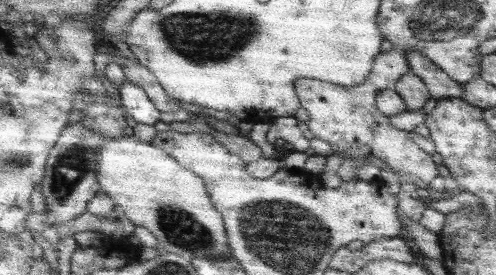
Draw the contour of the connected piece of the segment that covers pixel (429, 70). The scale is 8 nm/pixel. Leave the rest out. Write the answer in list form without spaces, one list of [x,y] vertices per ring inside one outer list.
[[[404,49],[400,53],[404,53],[408,57],[408,61],[412,65],[412,73],[418,73],[426,81],[426,85],[428,85],[428,89],[430,89],[434,99],[438,99],[438,101],[450,99],[450,97],[458,97],[460,99],[464,95],[464,85],[454,81],[444,69],[440,69],[424,53],[420,53],[416,49]]]

